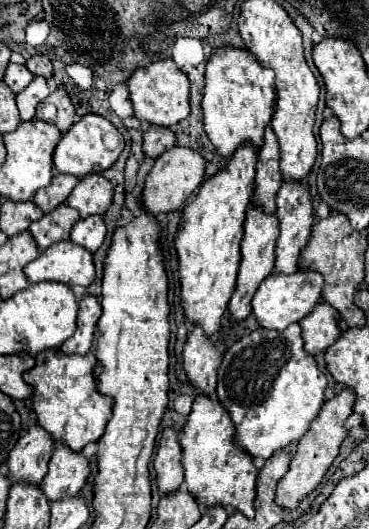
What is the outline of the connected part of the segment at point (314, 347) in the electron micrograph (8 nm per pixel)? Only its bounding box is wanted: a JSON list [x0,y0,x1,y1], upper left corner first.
[299,302,341,356]

